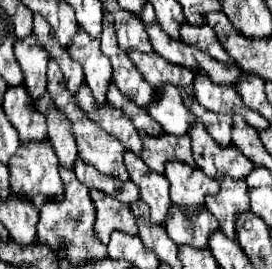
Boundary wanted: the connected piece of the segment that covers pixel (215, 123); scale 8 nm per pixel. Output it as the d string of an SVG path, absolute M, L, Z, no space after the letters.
M181 91L183 95L183 101L185 105L189 107L189 111L201 119L201 123L205 125L207 133L215 139L215 143L219 147L231 147L231 129L233 129L233 123L231 123L231 115L221 115L221 113L211 113L207 111L205 107L201 107L197 103L197 99L189 97L185 91Z

